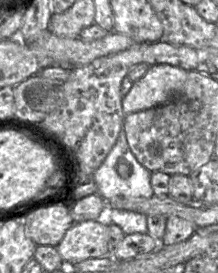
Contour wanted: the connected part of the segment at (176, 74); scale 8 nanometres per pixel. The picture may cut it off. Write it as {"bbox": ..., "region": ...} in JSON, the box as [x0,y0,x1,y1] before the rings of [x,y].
{"bbox":[122,64,187,115],"region":[[[169,64],[150,66],[146,74],[134,82],[130,91],[122,98],[124,115],[156,107],[178,97],[182,93],[187,74],[186,70]]]}

